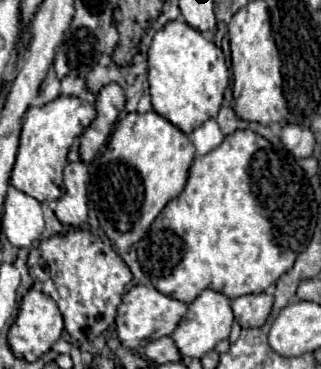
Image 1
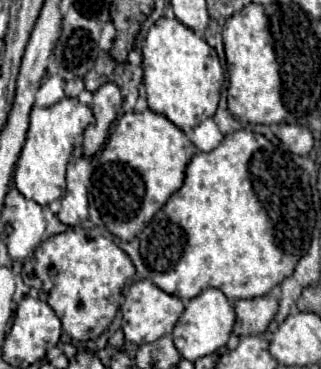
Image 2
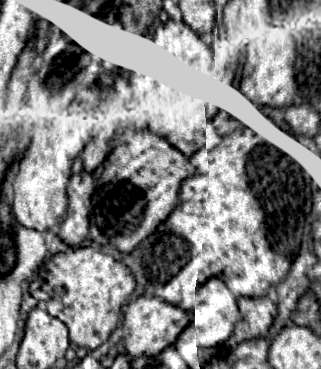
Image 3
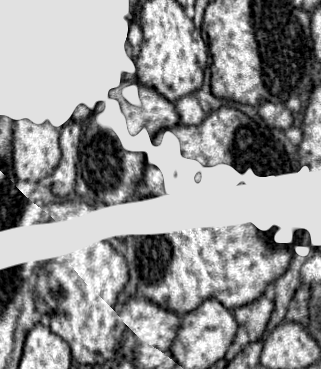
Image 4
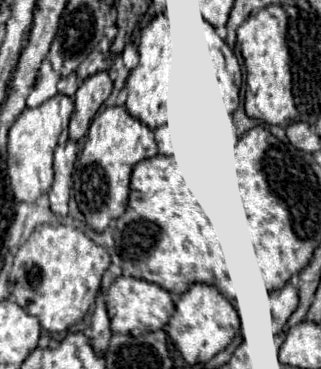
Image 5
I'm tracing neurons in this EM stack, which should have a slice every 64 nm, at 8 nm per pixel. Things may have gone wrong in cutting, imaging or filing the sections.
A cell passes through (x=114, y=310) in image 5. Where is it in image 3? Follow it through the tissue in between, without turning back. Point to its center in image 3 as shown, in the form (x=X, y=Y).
(x=150, y=326)

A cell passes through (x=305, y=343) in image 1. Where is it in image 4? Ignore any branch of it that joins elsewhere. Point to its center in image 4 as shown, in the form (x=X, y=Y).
(x=287, y=348)

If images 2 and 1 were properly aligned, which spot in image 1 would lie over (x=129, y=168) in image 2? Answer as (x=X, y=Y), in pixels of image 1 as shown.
(x=129, y=169)

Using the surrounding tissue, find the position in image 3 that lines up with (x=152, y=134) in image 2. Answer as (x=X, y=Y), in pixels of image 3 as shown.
(x=153, y=156)

